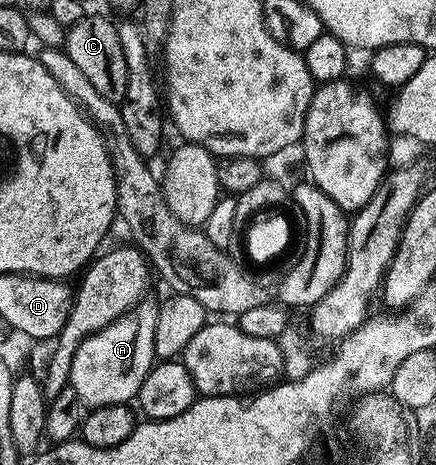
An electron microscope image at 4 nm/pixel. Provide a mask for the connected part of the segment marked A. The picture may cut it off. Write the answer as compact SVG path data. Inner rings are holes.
M141 309L128 310L109 325L89 334L76 348L69 386L84 407L122 406L138 399L141 384L157 361L155 325L159 315L158 309Z

